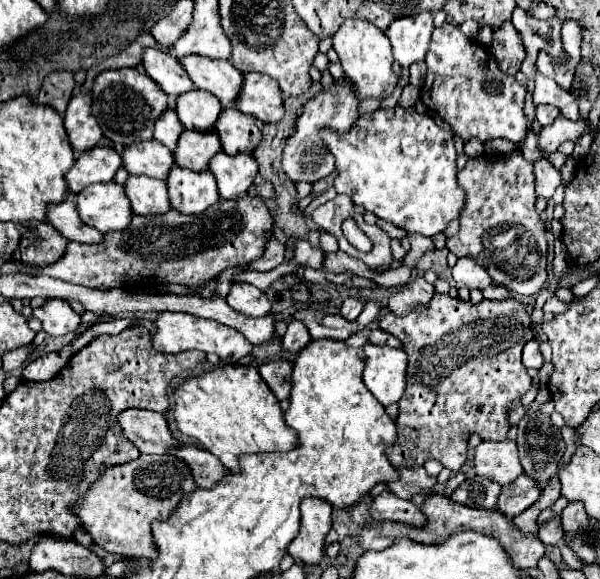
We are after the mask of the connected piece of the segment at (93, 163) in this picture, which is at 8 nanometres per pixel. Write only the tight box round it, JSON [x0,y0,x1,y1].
[65,146,121,192]

